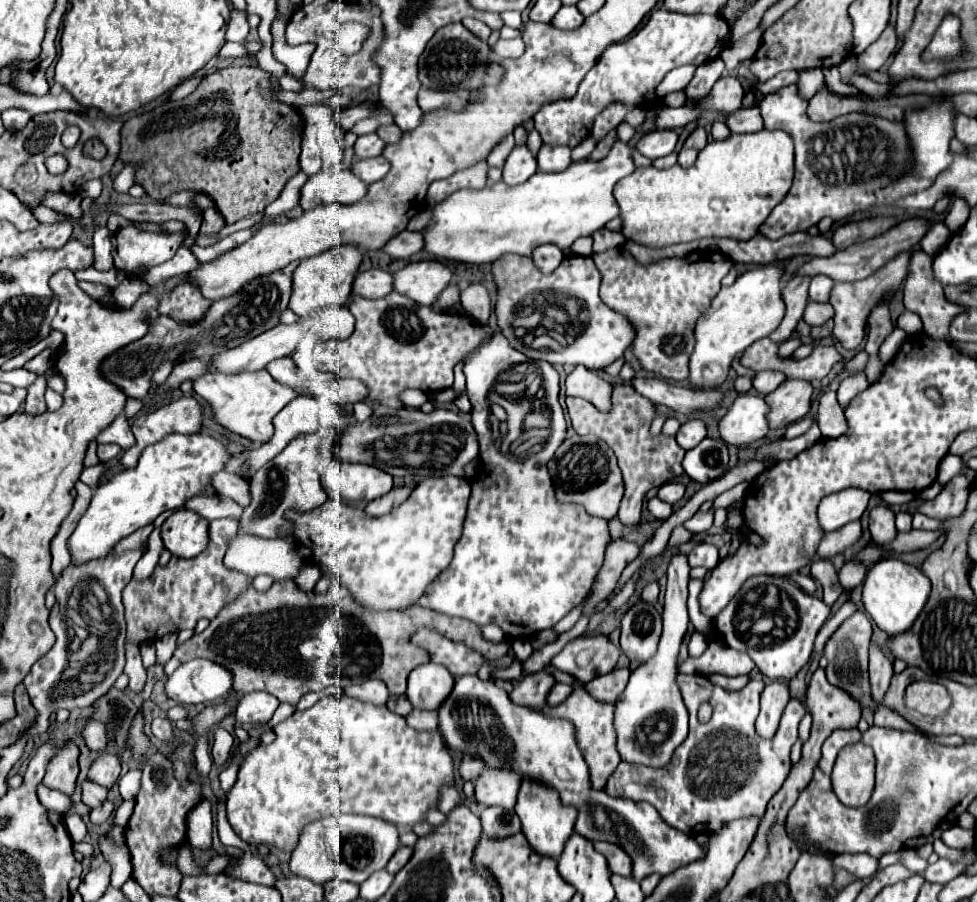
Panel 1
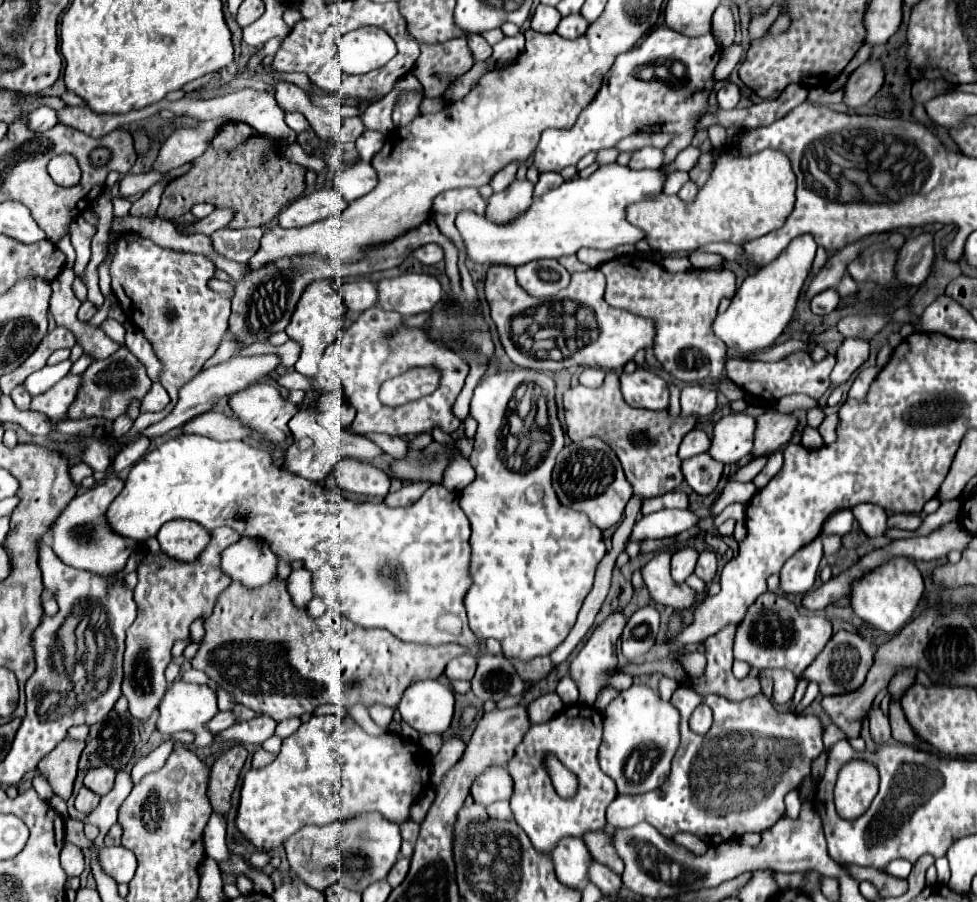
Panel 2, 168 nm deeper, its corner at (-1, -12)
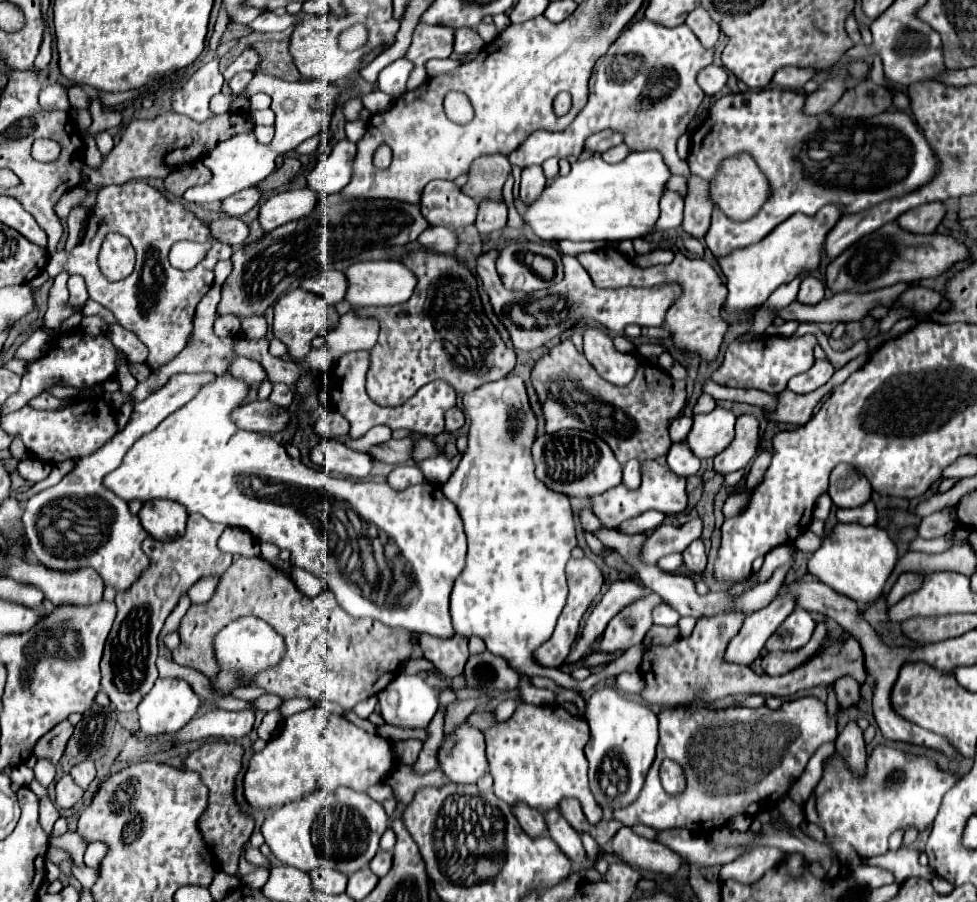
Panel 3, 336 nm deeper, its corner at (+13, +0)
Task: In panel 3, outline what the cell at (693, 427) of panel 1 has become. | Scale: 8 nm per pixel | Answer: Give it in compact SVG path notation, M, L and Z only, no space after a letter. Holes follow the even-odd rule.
M681 415L681 417L673 419L673 421L671 421L671 425L669 425L669 435L671 435L671 441L673 441L673 443L685 441L687 433L691 431L691 425L693 425L693 419L691 419L691 417Z

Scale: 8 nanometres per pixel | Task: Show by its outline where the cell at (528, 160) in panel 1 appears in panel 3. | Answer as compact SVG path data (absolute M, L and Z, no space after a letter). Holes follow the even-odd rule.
M485 199L479 203L479 215L475 221L479 233L491 235L495 231L505 229L505 225L507 225L507 205L503 201Z

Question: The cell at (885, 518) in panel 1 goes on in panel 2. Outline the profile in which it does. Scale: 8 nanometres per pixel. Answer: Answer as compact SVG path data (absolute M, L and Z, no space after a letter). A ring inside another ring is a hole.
M863 503L863 505L857 505L853 509L853 513L867 537L883 537L887 533L887 529L889 529L887 513L879 505Z

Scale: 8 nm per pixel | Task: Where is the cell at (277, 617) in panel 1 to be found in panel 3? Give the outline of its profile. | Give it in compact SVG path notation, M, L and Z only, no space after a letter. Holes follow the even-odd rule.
M261 557L235 559L229 571L221 575L221 583L215 595L207 603L193 603L181 619L177 627L181 643L177 649L173 649L173 661L185 667L193 667L203 675L213 675L213 635L217 635L217 631L221 631L221 627L225 627L227 623L239 617L253 615L269 623L285 639L287 645L285 659L277 667L265 671L265 675L257 677L257 687L263 687L267 693L275 693L285 699L307 697L315 701L333 701L345 709L353 709L359 701L383 691L397 677L403 659L411 655L415 633L409 633L401 627L387 627L377 619L351 617L339 607L331 589L323 589L317 597L305 597L287 575L289 573L273 567Z

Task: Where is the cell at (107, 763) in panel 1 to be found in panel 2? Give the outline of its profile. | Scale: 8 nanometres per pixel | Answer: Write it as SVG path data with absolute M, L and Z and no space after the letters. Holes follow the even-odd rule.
M97 767L85 775L85 787L97 795L107 795L115 783L113 767Z

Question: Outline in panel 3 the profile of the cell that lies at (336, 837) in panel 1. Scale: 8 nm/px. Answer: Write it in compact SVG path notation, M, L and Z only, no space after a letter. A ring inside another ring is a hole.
M339 787L335 793L311 791L309 795L271 811L261 825L265 843L283 865L293 865L301 871L327 865L345 875L369 865L385 829L387 813L383 805L367 793L357 793L349 787Z

